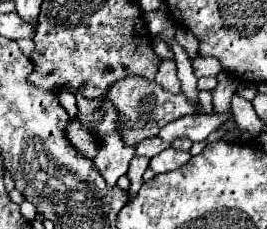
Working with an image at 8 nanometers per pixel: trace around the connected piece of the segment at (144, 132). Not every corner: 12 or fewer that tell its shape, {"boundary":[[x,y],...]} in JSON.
{"boundary":[[142,75],[108,87],[132,147],[184,115],[190,101]]}

